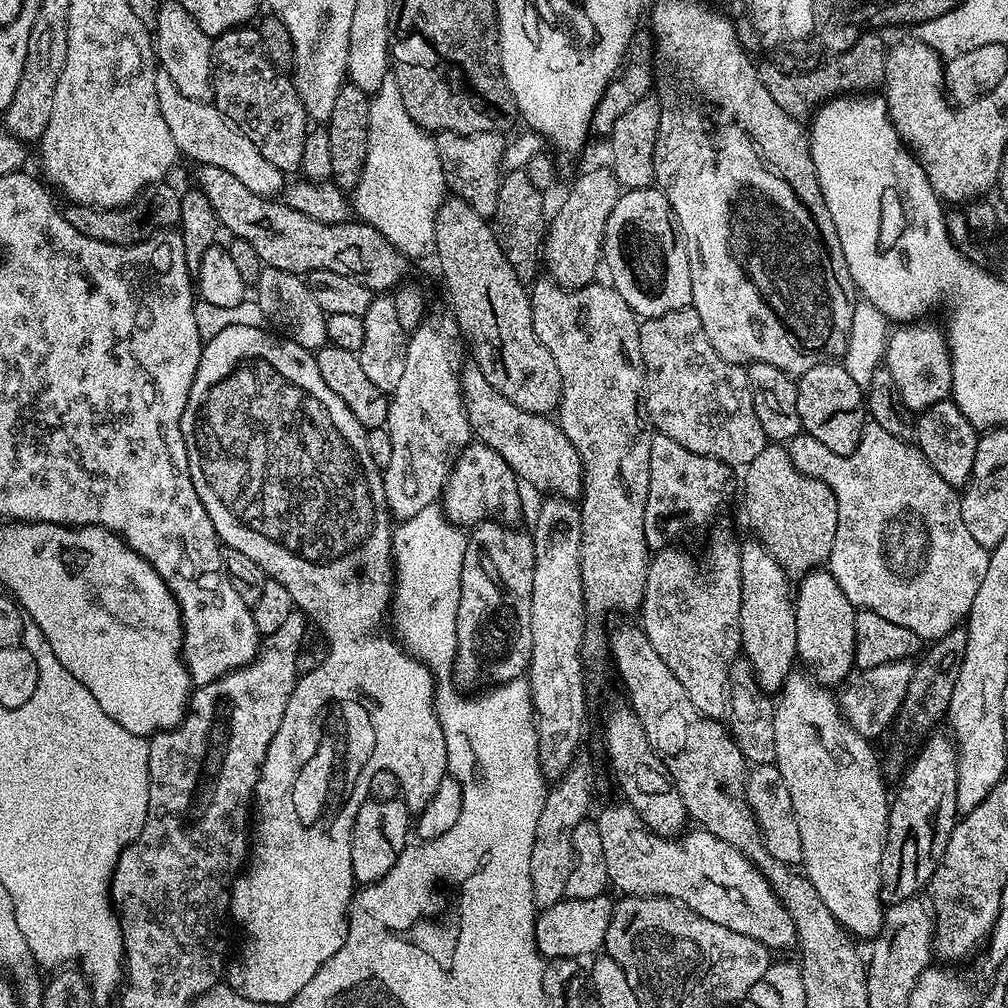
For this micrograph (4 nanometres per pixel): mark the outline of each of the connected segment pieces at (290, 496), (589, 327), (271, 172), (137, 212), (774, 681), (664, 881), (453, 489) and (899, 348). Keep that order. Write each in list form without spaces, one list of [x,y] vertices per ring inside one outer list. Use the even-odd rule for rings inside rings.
[[[226,326],[226,330],[218,330],[218,334],[214,334],[214,338],[210,338],[201,347],[198,370],[194,374],[194,382],[190,386],[190,398],[186,402],[186,410],[182,414],[180,429],[182,430],[182,438],[186,442],[186,454],[188,455],[188,465],[190,466],[190,478],[194,482],[194,490],[198,494],[202,506],[206,506],[206,514],[210,514],[210,522],[214,522],[214,530],[221,545],[238,550],[242,554],[247,554],[253,562],[258,562],[258,566],[262,566],[262,570],[268,575],[269,580],[282,582],[282,586],[286,586],[286,590],[290,590],[290,598],[293,605],[303,612],[305,617],[315,627],[316,624],[320,627],[320,632],[324,635],[325,642],[328,643],[328,657],[325,660],[323,657],[317,663],[314,670],[303,673],[297,679],[296,689],[292,691],[290,698],[286,702],[286,714],[282,714],[282,726],[278,726],[278,734],[274,734],[274,738],[270,742],[270,750],[266,750],[266,758],[260,767],[260,777],[256,783],[256,791],[254,793],[254,823],[250,828],[250,855],[246,861],[246,867],[232,884],[232,898],[238,898],[238,900],[232,900],[231,908],[238,908],[238,910],[230,910],[230,914],[240,914],[238,919],[234,921],[234,924],[236,928],[241,928],[244,931],[244,949],[241,950],[240,957],[233,964],[231,961],[227,965],[226,984],[227,987],[232,988],[238,994],[242,994],[242,998],[251,1000],[254,994],[276,994],[278,992],[278,980],[284,976],[286,970],[288,972],[298,972],[302,978],[304,978],[304,972],[312,972],[313,974],[310,974],[310,978],[314,978],[314,974],[318,974],[321,966],[326,962],[330,962],[330,958],[334,958],[334,954],[338,954],[338,950],[342,950],[342,942],[348,933],[348,905],[352,903],[354,895],[354,881],[352,879],[352,867],[350,866],[350,858],[352,857],[350,842],[352,841],[354,822],[358,818],[358,810],[369,799],[370,778],[374,778],[374,774],[378,774],[378,770],[390,770],[396,775],[400,783],[402,803],[408,807],[409,813],[418,814],[427,806],[430,798],[434,798],[434,790],[438,790],[442,778],[449,775],[448,759],[446,758],[446,738],[442,734],[442,726],[436,717],[436,682],[432,678],[432,671],[422,661],[405,652],[403,647],[389,633],[389,637],[384,633],[384,619],[389,619],[390,605],[394,600],[394,557],[392,555],[394,517],[388,511],[383,471],[376,465],[374,458],[370,458],[370,449],[366,446],[366,438],[368,437],[366,429],[358,422],[358,418],[354,418],[354,414],[350,414],[350,410],[344,405],[342,398],[338,398],[338,394],[334,394],[334,390],[330,390],[330,386],[326,386],[322,374],[318,374],[318,362],[315,355],[309,349],[298,346],[292,340],[283,339],[264,328]]]
[[[551,278],[537,279],[536,283],[531,285],[530,299],[532,302],[532,321],[534,322],[534,334],[538,334],[538,342],[550,350],[550,358],[554,358],[554,366],[558,366],[558,374],[562,378],[562,394],[560,395],[560,406],[558,409],[558,423],[560,429],[570,438],[574,450],[578,450],[581,469],[588,472],[640,472],[647,473],[650,466],[650,442],[652,436],[644,433],[644,428],[640,425],[640,416],[642,420],[642,393],[646,388],[644,378],[644,363],[642,362],[642,350],[640,349],[640,325],[636,313],[626,306],[622,294],[618,294],[616,289],[607,283],[593,282],[587,284],[585,288],[561,288],[555,280]]]
[[[162,70],[156,74],[156,93],[162,118],[166,118],[166,126],[170,126],[174,146],[181,157],[189,156],[196,160],[197,165],[218,166],[234,174],[234,178],[238,178],[242,186],[254,190],[254,194],[259,196],[276,198],[285,191],[285,173],[276,169],[274,162],[262,158],[262,150],[258,150],[258,146],[254,146],[254,142],[250,142],[250,138],[246,138],[246,134],[242,134],[242,130],[234,126],[234,122],[222,115],[215,103],[186,98],[186,94],[182,94],[178,86],[174,86],[174,78],[170,78],[170,74]]]
[[[168,182],[152,184],[143,188],[130,203],[123,208],[97,208],[87,204],[69,203],[63,209],[66,222],[78,230],[78,234],[86,234],[86,238],[94,238],[107,244],[134,244],[156,235],[157,232],[172,230],[180,222],[181,193],[175,192]]]
[[[749,538],[740,544],[740,647],[743,659],[754,666],[758,686],[769,694],[779,693],[798,660],[794,592],[788,583],[784,567],[759,540]]]
[[[626,802],[620,804],[612,804],[609,808],[604,808],[600,812],[600,816],[595,817],[596,825],[598,826],[598,834],[602,834],[602,854],[606,854],[606,870],[611,887],[617,888],[620,894],[624,896],[663,896],[665,900],[674,900],[677,904],[684,904],[694,914],[698,914],[702,918],[706,918],[710,922],[718,922],[718,926],[726,926],[726,930],[734,930],[734,934],[746,934],[746,938],[754,938],[758,942],[762,942],[769,950],[776,948],[788,948],[797,943],[796,921],[790,918],[790,914],[782,906],[782,902],[772,892],[772,887],[766,882],[766,878],[751,864],[743,854],[738,850],[734,850],[734,846],[730,846],[726,842],[722,842],[714,834],[703,830],[685,831],[679,838],[669,838],[660,836],[657,832],[651,832],[642,822],[642,818],[638,818],[635,810]]]
[[[473,442],[455,457],[452,471],[448,473],[448,482],[442,493],[442,507],[449,522],[457,526],[475,526],[484,520],[497,522],[516,522],[520,516],[521,481],[516,479],[514,470],[490,446]]]
[[[908,322],[891,333],[888,338],[888,346],[884,350],[883,363],[890,370],[892,375],[892,387],[898,397],[899,403],[905,409],[919,414],[925,408],[934,406],[934,402],[942,402],[952,395],[952,355],[948,352],[948,341],[945,333],[940,332],[928,322]]]

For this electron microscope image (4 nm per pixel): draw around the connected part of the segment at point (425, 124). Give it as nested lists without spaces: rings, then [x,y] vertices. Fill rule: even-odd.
[[[411,34],[393,39],[390,45],[390,72],[402,94],[403,105],[410,118],[429,134],[459,132],[477,127],[480,116],[476,113],[477,97],[468,86],[468,81],[434,48],[428,39]]]

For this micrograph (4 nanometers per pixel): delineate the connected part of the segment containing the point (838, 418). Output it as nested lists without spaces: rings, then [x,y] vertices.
[[[829,362],[806,370],[796,380],[798,390],[798,418],[807,435],[818,438],[826,450],[848,456],[860,444],[866,423],[866,392],[845,370],[843,363]]]

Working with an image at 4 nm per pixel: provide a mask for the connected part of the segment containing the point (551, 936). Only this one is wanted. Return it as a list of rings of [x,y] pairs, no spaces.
[[[605,894],[577,900],[565,898],[543,909],[536,918],[536,948],[545,961],[558,958],[576,960],[580,956],[591,957],[599,953],[604,947],[604,935],[612,917],[614,900],[610,896]]]

